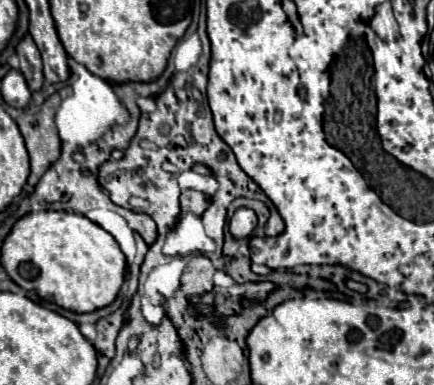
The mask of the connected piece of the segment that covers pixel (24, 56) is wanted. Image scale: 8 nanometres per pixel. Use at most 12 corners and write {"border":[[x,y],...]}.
{"border":[[32,37],[16,45],[20,71],[30,91],[44,83],[42,59]]}

